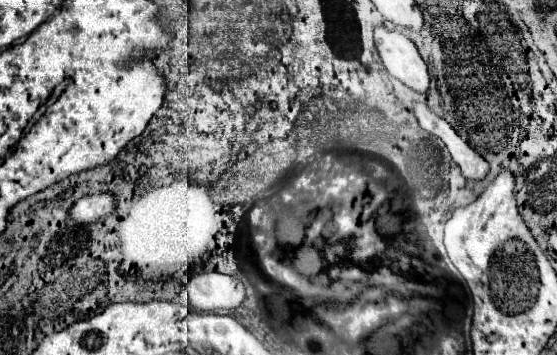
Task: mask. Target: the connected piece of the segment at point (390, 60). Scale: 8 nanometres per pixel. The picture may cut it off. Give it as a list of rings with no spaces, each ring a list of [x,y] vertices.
[[[379,24],[375,26],[375,46],[391,76],[395,76],[397,80],[401,80],[417,92],[427,92],[427,66],[411,38]]]

